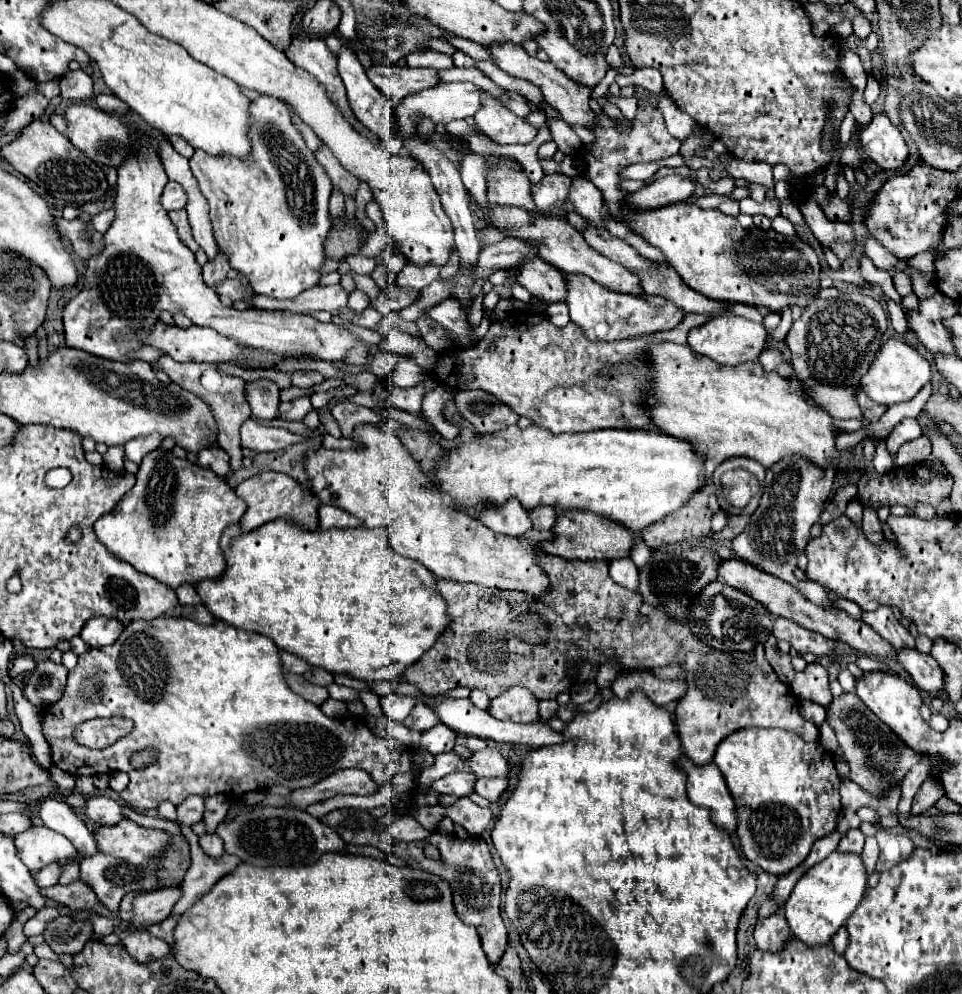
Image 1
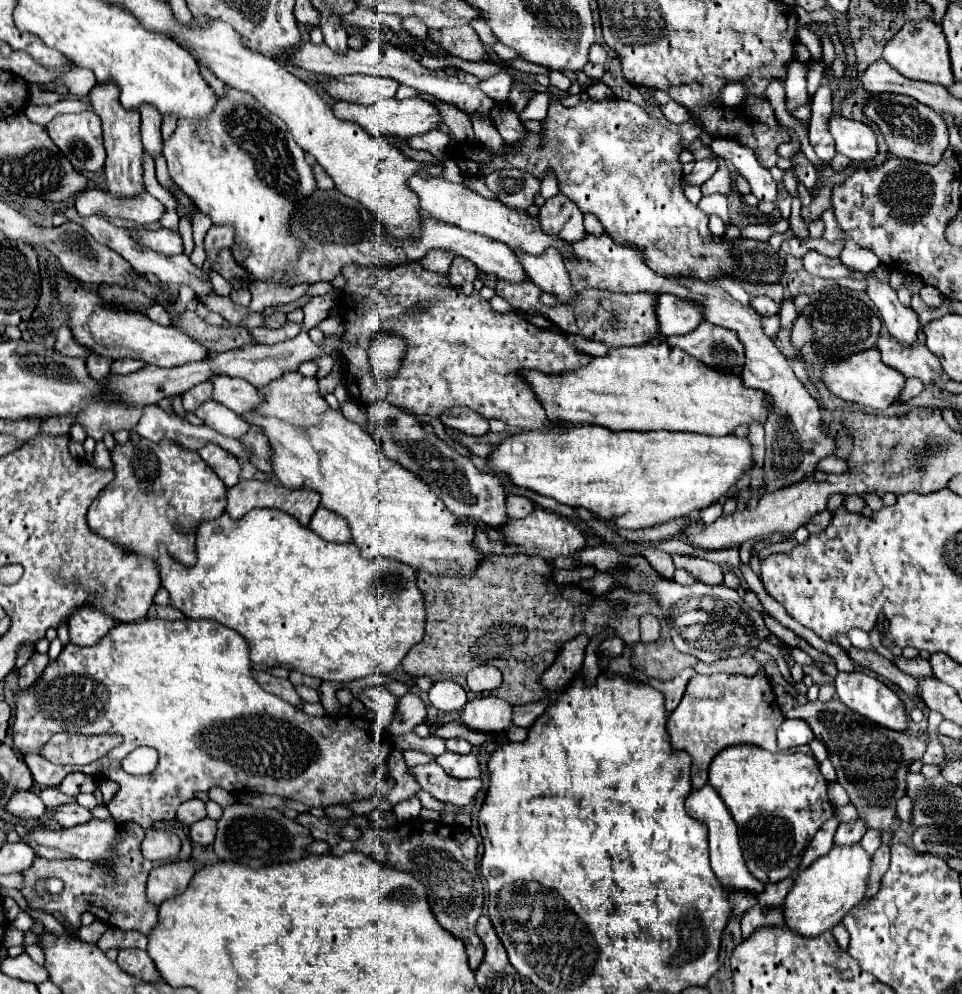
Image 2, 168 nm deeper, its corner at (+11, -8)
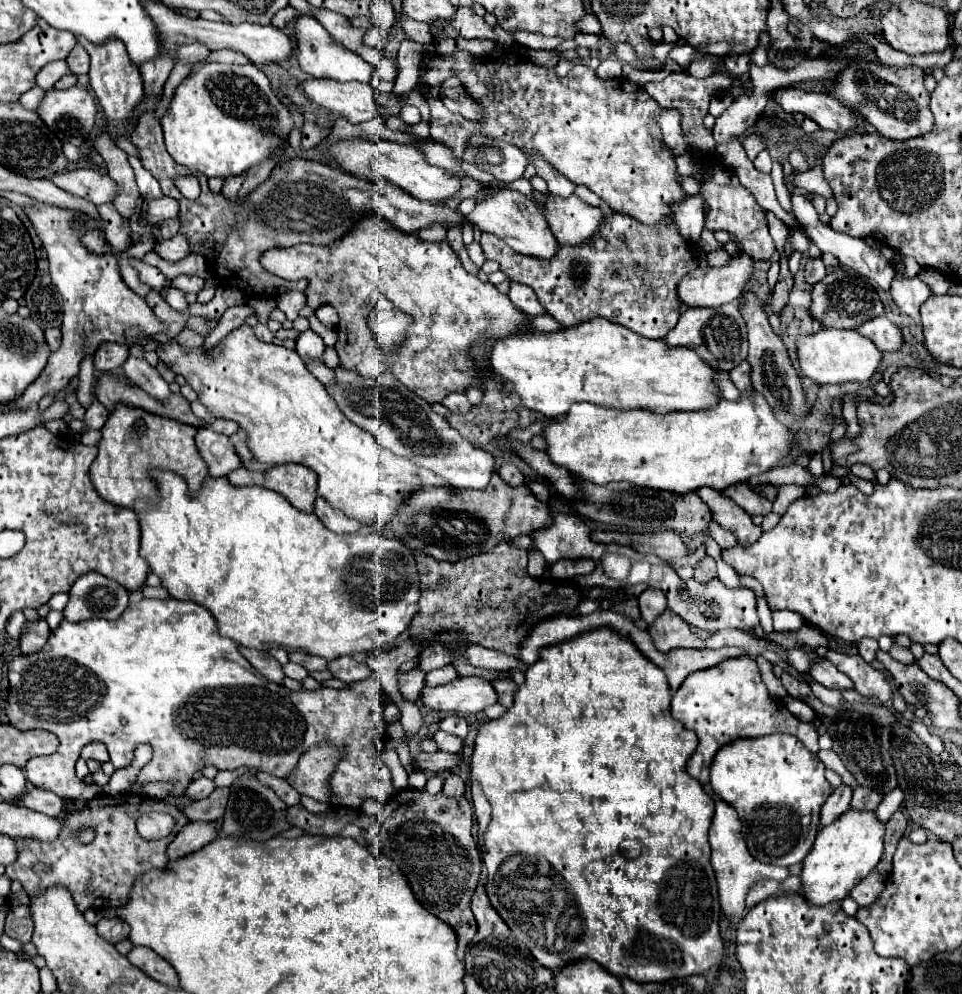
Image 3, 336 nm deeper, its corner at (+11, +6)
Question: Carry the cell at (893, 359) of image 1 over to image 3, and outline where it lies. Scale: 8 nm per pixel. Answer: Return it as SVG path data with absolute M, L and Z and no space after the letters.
M827 328L813 334L801 334L797 338L797 356L803 376L811 378L815 384L843 384L843 382L867 382L877 372L881 362L881 352L869 338L863 338L855 330Z

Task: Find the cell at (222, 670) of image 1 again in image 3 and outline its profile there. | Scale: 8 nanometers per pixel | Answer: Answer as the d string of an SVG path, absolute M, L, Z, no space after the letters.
M143 598L141 602L131 602L119 622L83 620L73 624L63 620L39 652L13 658L9 664L7 716L11 726L21 732L47 730L59 738L57 752L29 760L25 772L35 788L51 790L61 798L69 798L69 780L73 786L73 762L89 742L103 742L107 746L115 770L131 764L139 744L149 744L153 758L151 764L143 768L143 778L135 784L135 792L139 792L141 784L173 782L173 794L181 796L195 770L205 766L215 766L217 770L259 768L271 776L289 778L297 768L299 756L309 746L329 740L345 744L347 748L347 756L337 764L331 778L333 800L337 806L359 808L367 796L385 804L395 794L391 772L375 754L378 738L375 726L381 726L385 704L387 692L379 684L375 672L341 690L289 690L269 682L255 674L253 666L239 654L237 644L231 638L219 636L217 622L207 608L173 598Z

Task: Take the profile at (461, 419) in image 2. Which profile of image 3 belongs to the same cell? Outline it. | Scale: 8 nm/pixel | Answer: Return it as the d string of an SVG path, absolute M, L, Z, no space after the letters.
M453 392L453 394L447 394L441 404L445 408L449 408L453 414L467 414L471 410L471 402L467 400L465 394L459 394L459 392Z

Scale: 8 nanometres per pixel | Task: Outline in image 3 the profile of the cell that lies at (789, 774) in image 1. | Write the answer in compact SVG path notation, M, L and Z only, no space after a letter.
M779 734L755 738L751 742L733 742L731 746L719 750L715 762L711 764L711 788L721 802L737 810L743 822L743 838L751 856L759 862L777 866L803 862L813 848L813 840L819 830L821 806L833 792L833 786L825 780L825 766L817 754L811 754L795 736Z

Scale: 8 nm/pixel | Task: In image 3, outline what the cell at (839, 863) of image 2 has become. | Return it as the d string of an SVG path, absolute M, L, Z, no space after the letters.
M849 808L829 826L821 828L811 854L803 860L803 896L815 906L841 902L883 858L883 836L885 824L875 816L875 812L855 808Z

